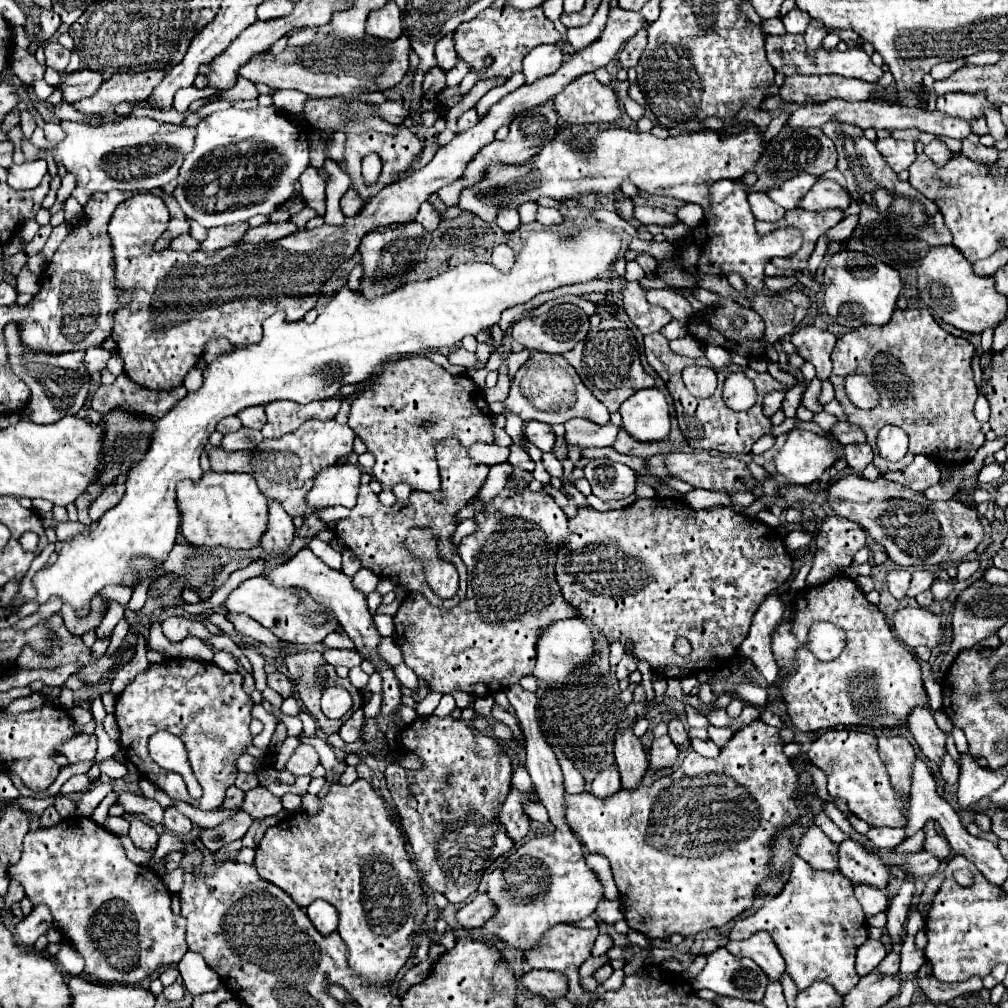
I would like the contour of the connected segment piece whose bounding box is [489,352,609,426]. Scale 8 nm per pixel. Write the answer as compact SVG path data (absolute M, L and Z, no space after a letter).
M531 352L529 360L517 370L511 382L509 396L503 402L489 404L489 410L493 414L499 414L503 408L507 408L523 420L537 420L551 426L567 422L571 418L587 418L597 424L609 422L609 410L587 390L575 368L561 354L547 352Z

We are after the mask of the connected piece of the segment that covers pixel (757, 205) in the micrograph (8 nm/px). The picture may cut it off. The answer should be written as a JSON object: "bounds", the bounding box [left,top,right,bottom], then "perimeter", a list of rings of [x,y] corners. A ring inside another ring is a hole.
{"bounds":[749,192,785,222],"perimeter":[[[749,192],[749,204],[751,204],[753,216],[763,222],[777,222],[785,214],[785,210],[763,192]]]}

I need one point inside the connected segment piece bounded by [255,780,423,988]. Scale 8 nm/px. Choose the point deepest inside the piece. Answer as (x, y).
(352, 854)

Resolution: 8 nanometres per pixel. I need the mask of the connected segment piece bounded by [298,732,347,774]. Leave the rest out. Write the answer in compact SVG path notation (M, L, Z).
M303 732L298 736L298 738L302 743L310 744L315 748L315 750L317 750L317 754L321 756L321 764L325 766L325 770L335 770L335 772L341 772L341 774L345 772L347 764L337 760L337 756L335 756L333 748L331 748L325 740L321 740L319 736L308 737Z

